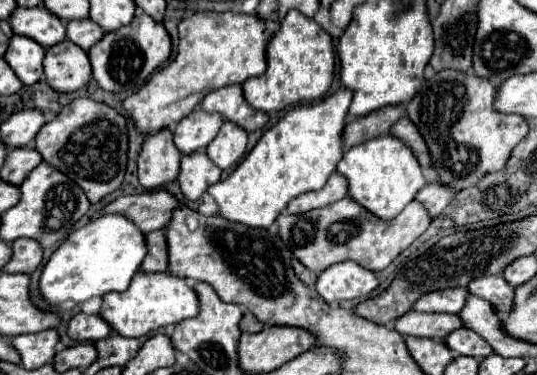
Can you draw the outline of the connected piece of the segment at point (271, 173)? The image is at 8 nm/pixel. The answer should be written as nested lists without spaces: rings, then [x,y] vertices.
[[[341,87],[321,101],[289,109],[283,119],[263,133],[227,179],[207,189],[219,205],[219,215],[249,227],[269,227],[293,197],[321,189],[343,157],[343,131],[351,99],[353,91]]]

